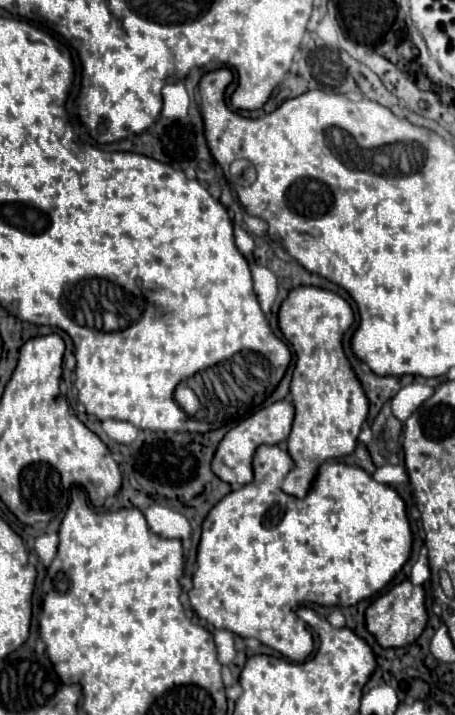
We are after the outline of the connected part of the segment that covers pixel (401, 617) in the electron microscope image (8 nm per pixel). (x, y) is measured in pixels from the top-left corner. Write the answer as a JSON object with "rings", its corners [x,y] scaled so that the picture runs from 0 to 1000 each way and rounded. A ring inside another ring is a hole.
{"rings":[[[888,811],[884,817],[857,822],[848,831],[831,834],[826,842],[804,853],[804,878],[844,906],[875,906],[905,901],[927,887],[936,870],[941,859],[932,848],[932,822],[910,820],[901,811]]]}

